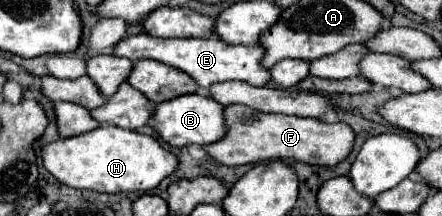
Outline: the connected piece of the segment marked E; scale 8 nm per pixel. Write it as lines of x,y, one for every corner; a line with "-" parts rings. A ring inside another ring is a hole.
133,33
125,39
121,39
113,51
113,55
117,57
127,57
131,61
137,59
155,59
159,63
165,63
169,67
175,67
183,73
187,73
189,77
193,77
197,81
197,85
201,89
209,89
213,83
221,83
221,81
245,81
251,85
267,85
269,83
269,71
265,71
261,67
261,57
263,57
263,49
259,45
253,47
245,47
245,45
227,45
219,39
161,39
161,37
151,37
151,35
143,35
143,33

